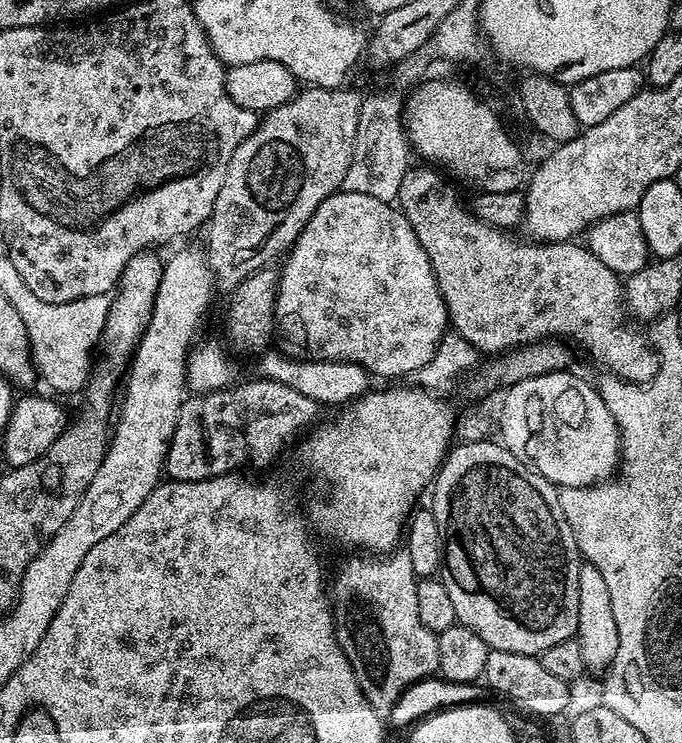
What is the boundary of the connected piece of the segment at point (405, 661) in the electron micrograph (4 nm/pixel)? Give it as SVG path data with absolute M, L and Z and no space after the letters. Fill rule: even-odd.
M393 550L387 554L352 554L349 560L344 560L340 564L340 569L336 572L336 577L330 580L330 603L332 605L332 622L336 629L336 641L338 646L346 654L354 674L358 678L358 686L370 702L370 706L382 718L388 718L394 710L395 703L402 698L402 694L408 687L420 680L435 677L438 672L438 642L437 633L431 632L426 626L422 626L422 618L418 618L418 594L416 593L416 581L418 577L410 566L410 554L406 550Z

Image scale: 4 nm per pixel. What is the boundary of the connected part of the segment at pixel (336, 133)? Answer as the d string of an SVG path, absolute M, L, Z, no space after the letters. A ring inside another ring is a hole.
M351 86L343 88L305 87L303 90L297 91L296 96L290 98L290 102L270 110L257 123L256 129L250 134L250 138L243 140L238 146L238 150L234 150L234 158L230 158L230 166L226 170L226 182L222 182L222 190L218 190L218 198L212 207L212 214L206 221L206 229L208 228L206 255L217 289L225 288L225 290L231 290L235 288L236 285L244 281L250 274L254 274L259 268L269 267L276 255L279 257L281 254L287 253L288 249L296 243L297 236L306 226L308 219L314 214L314 210L318 210L318 206L326 197L333 196L336 192L341 191L346 178L346 170L350 170L350 162L352 161L352 151L354 150L356 131L358 130L358 118L360 117L361 99L361 93L356 93Z

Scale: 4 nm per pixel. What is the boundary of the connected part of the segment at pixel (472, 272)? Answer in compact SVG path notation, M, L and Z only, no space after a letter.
M416 166L409 167L406 178L402 178L402 190L398 190L398 194L396 195L398 207L404 213L406 222L410 222L410 226L414 226L414 234L418 234L418 242L422 242L422 250L426 250L426 258L430 258L430 266L432 267L434 278L438 282L438 290L446 302L449 325L451 325L458 335L466 338L466 342L470 342L470 346L477 353L496 352L492 354L503 354L511 349L521 348L524 344L533 344L535 340L563 338L573 345L581 344L588 351L589 358L594 363L601 364L604 367L603 371L605 373L618 376L622 380L627 380L629 384L646 384L660 373L660 353L656 351L650 340L648 344L647 338L635 328L635 326L637 327L635 323L632 323L632 325L624 321L624 316L626 317L626 305L624 303L622 280L614 270L610 270L610 266L606 266L606 262L594 258L591 250L580 242L560 240L556 244L546 244L543 242L533 242L528 238L519 240L516 234L513 234L511 231L495 228L486 222L482 222L466 207L465 201L464 204L460 201L459 194L447 184L449 181L435 167L420 167L424 168L416 168Z

